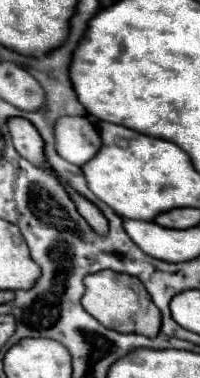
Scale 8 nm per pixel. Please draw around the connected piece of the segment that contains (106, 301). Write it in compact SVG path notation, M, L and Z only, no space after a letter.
M102 270L92 276L86 276L84 284L86 284L86 294L82 298L82 306L102 326L124 334L126 332L142 334L148 338L154 338L160 332L160 324L162 324L160 310L154 306L150 294L144 290L138 278L128 274L118 274L114 270Z

